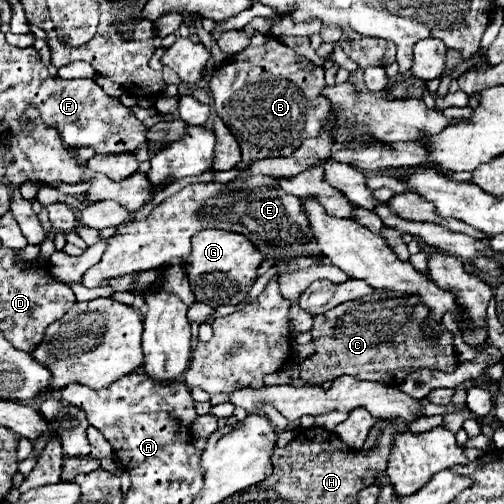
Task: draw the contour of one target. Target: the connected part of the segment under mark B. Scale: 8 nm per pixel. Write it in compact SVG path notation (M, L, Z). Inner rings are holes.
M254 34L248 50L234 56L228 64L214 70L210 78L210 92L214 98L216 114L224 120L242 148L242 164L250 166L256 160L272 156L290 156L306 138L316 138L322 122L328 118L328 100L320 96L324 84L324 68L298 56L292 48L284 46L274 36Z

